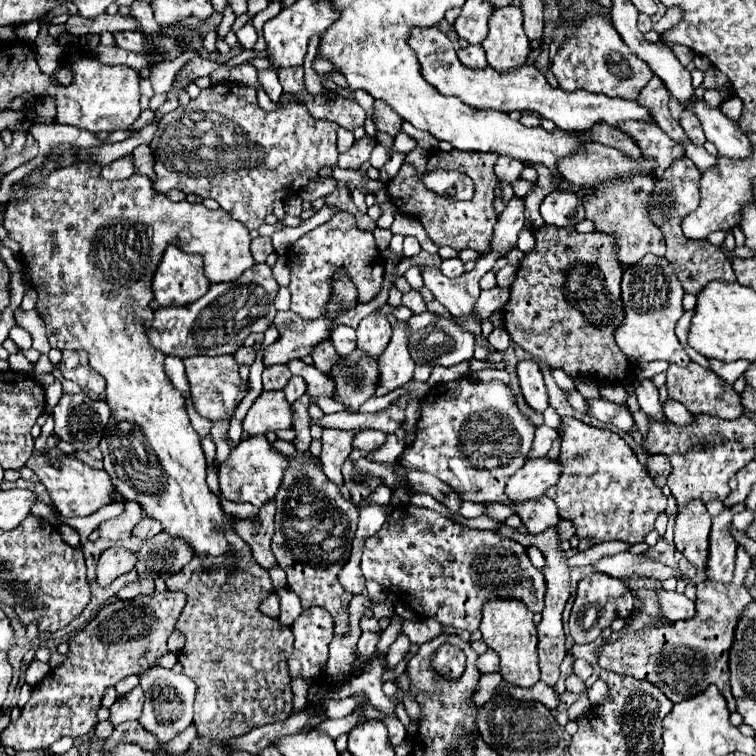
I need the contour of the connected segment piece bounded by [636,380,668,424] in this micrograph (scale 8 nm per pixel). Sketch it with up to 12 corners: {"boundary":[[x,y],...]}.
{"boundary":[[652,380],[636,384],[636,398],[644,414],[668,424]]}

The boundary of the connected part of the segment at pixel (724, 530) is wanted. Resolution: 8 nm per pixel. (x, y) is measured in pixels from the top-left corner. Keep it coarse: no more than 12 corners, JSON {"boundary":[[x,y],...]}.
{"boundary":[[732,512],[712,520],[710,580],[730,584],[738,542],[730,532]]}

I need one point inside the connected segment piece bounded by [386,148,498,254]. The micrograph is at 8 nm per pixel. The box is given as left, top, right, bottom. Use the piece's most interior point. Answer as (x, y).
(459, 224)

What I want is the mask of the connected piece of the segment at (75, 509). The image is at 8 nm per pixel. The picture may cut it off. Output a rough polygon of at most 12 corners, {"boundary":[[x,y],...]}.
{"boundary":[[56,448],[32,468],[58,512],[92,516],[114,502],[104,470]]}

